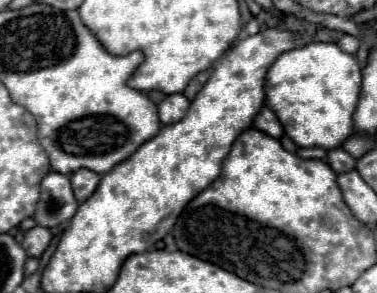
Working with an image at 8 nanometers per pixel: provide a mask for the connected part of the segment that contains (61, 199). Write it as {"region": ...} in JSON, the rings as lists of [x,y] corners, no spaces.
{"region":[[[49,172],[41,182],[41,198],[35,210],[37,224],[53,228],[65,220],[71,220],[75,212],[77,200],[73,202],[73,188],[69,176]]]}

